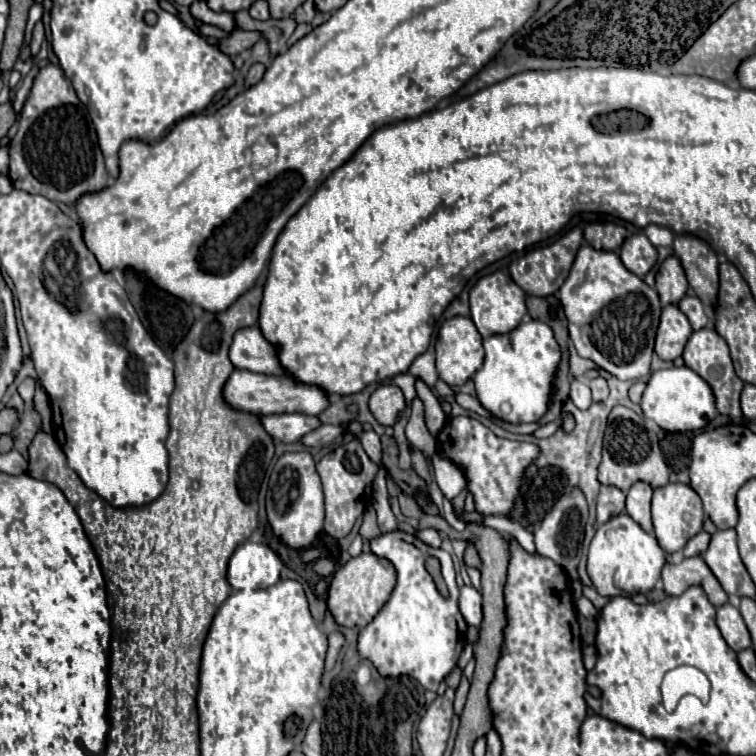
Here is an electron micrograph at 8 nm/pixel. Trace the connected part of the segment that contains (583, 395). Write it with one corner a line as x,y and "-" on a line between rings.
572,379
572,389
570,389
570,401
578,409
588,409
592,405
590,401
590,387
582,379

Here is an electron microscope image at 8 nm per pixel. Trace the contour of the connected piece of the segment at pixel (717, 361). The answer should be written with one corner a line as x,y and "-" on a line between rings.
704,327
704,329
692,333
692,337
686,343
686,349
684,349
684,355
682,357
686,361
686,367
690,367
692,371
696,371
704,381
710,383
710,387
714,391
714,397
716,397
718,411
722,415
728,415
732,419
732,423
746,425
748,419
742,415
742,409
740,409
740,391
744,387
744,381
734,373
734,367
732,367
732,359
730,359
726,341
714,329

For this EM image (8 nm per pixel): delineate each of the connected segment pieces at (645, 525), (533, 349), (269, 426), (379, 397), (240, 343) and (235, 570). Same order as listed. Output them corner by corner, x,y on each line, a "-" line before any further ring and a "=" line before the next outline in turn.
638,481
630,487
626,495
626,511
628,515
648,533
652,533
652,519
650,519
650,499
652,499
652,487
=
528,321
506,335
484,339
484,349
484,365
474,375
476,397
482,407
492,417
512,425
538,421
548,409
554,375
562,357
552,329
542,321
=
282,413
282,415
264,415
262,425
266,431
284,443
296,443
306,433
314,431
320,423
318,417
304,415
304,413
=
380,385
370,397
370,411
382,425
394,425
404,407
404,395
396,385
=
246,327
234,335
234,343
230,347
230,361
238,369
268,373
268,375
284,375
284,367
278,361
276,347
270,345
260,327
=
242,543
228,567
228,581
238,591
262,589
278,583
284,563
276,551
264,543

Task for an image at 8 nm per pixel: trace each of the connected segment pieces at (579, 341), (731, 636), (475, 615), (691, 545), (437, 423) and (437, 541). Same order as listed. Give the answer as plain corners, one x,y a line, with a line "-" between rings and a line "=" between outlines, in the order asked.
582,245
568,279
558,291
558,297
568,319
570,339
574,341
580,357
594,361
600,369
622,381
640,379
650,373
654,337
662,311
660,297
652,287
622,265
618,253
=
730,603
716,609
716,623
718,623
718,629
722,631
722,637
736,653
742,649
748,649
752,645
750,633
746,629
746,623
744,623
740,611
736,607
732,607
=
472,585
460,587
458,607
460,607
460,613
468,625
478,627
482,623
482,595
=
700,531
698,535
694,535
688,543
686,543
686,547
684,547
684,557
696,557
696,555
702,555
704,551
706,551
706,547
708,547
708,543
710,543
710,535
706,533
706,531
=
432,393
432,407
426,407
426,427
432,435
436,435
444,427
444,421
446,421
446,415
444,415
438,399
=
427,528
420,531
417,534
417,537
427,545
430,545
435,548
439,548
442,544
442,539
439,533
433,528

